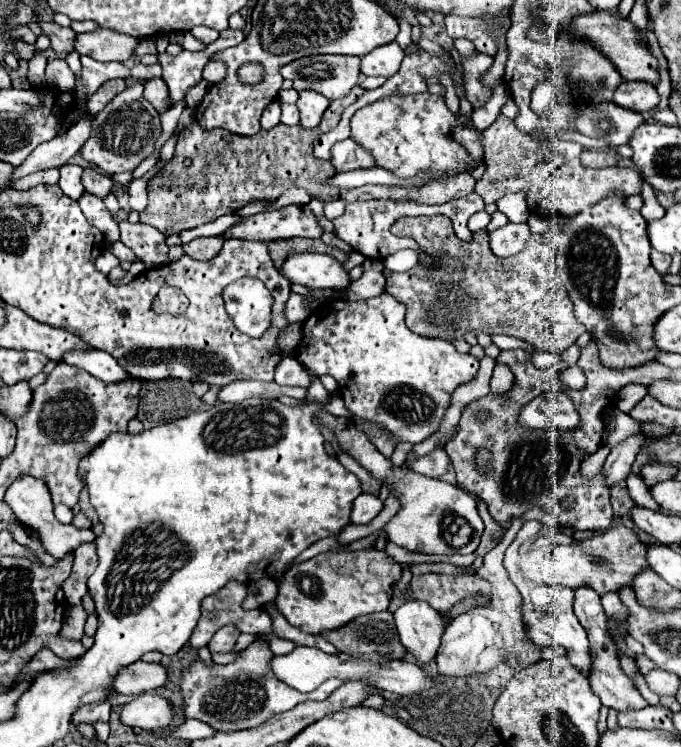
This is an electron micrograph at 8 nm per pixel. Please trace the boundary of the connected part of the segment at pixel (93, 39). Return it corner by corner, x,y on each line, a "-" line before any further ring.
96,29
94,33
82,33
76,39
76,51
96,61
126,61
134,55
140,39
116,33
112,29

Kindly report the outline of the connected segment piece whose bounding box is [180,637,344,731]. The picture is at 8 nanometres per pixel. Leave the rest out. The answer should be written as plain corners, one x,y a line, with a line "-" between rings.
258,637
228,665
206,665
196,659
182,673
180,689
184,701
184,717
198,719
216,731
242,731
262,725
266,719
280,715
302,701
322,701
332,695
344,681
328,679
310,693
300,693
290,685
284,685
270,667
272,655
268,655
268,639

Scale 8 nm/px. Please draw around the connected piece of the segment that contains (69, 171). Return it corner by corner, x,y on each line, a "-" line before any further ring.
64,165
64,167
60,167
60,181
58,181
58,185
64,191
64,195
68,195
74,201
78,201
86,193
80,177
82,177
82,167
78,167
78,165

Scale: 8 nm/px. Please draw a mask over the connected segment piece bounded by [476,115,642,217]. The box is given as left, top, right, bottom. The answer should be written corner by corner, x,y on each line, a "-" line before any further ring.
500,115
488,129
482,131
484,163
486,171
480,183
476,183
476,193
484,203
496,203
504,195
522,191
526,195
528,211
536,215
576,215
586,207
596,205
610,191
622,189
624,195
638,195
642,189
642,177
636,169
628,167
606,167
588,169
580,163
578,143
554,141
544,143
522,133
514,121

